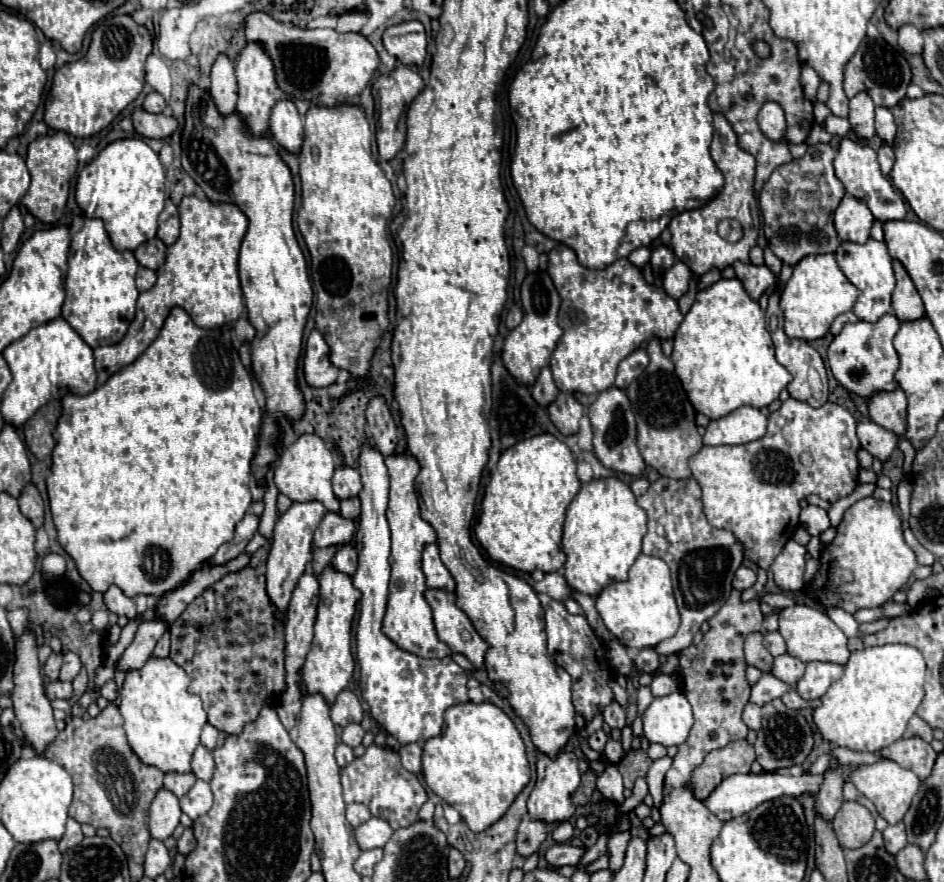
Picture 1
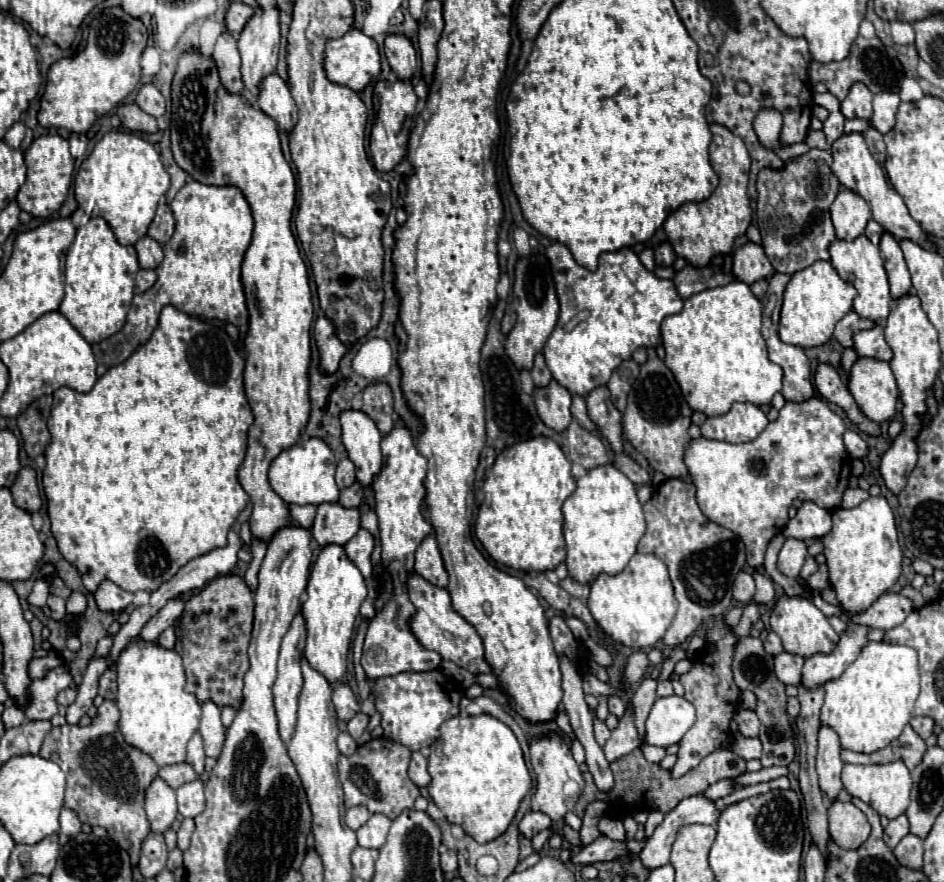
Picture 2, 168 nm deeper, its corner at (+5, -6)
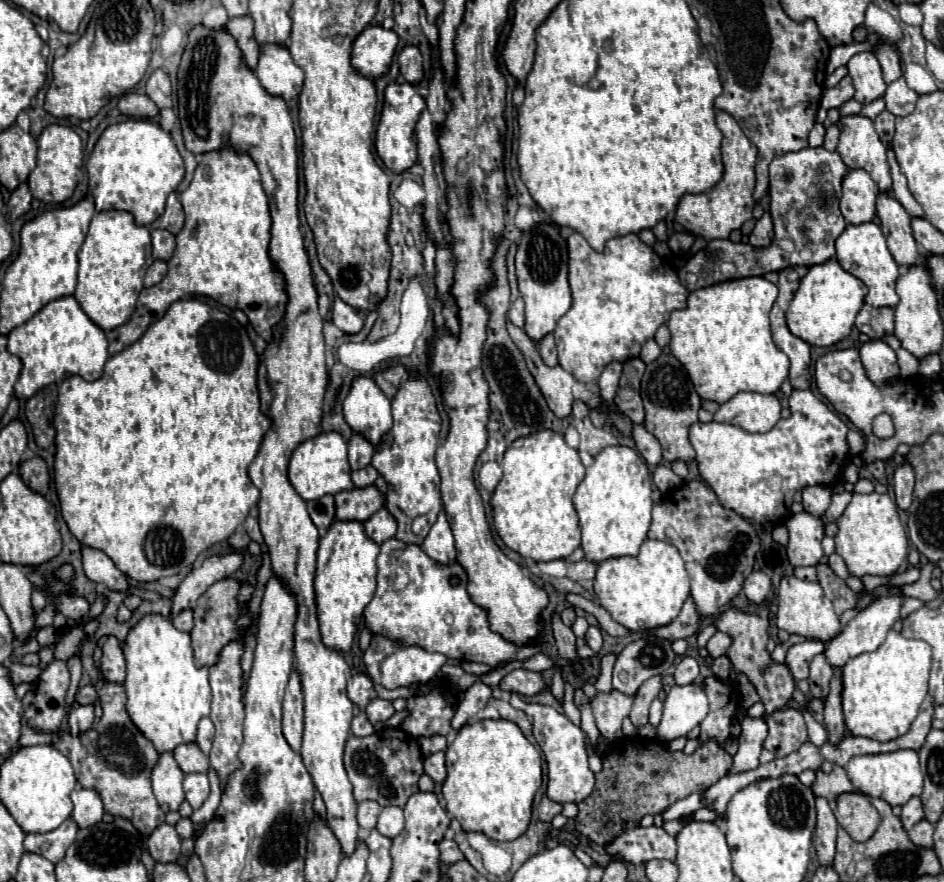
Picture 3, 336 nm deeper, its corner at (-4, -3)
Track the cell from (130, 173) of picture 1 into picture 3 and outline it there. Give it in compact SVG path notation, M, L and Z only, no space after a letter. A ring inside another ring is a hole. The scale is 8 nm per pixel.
M128 119L110 125L100 135L88 157L86 171L96 211L128 211L134 215L136 225L148 227L160 213L164 213L166 197L180 185L184 163L172 137L160 125L146 119Z

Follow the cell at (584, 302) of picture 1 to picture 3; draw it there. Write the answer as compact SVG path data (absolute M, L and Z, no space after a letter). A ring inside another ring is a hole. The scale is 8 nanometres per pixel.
M580 233L568 237L568 281L572 289L572 307L558 321L554 329L558 363L562 369L572 373L580 383L594 383L606 365L612 361L628 361L640 355L642 345L654 337L656 329L664 325L674 309L686 307L688 289L682 287L676 271L660 259L652 247L644 245L638 235L624 235L610 239L602 253L596 253Z

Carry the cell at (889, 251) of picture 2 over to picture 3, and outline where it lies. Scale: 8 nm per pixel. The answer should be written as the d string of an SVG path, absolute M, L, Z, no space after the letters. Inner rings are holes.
M880 193L878 201L876 201L876 209L878 209L878 217L882 221L882 233L886 237L888 249L894 257L894 261L900 267L908 267L908 265L916 265L918 263L918 245L912 237L912 229L910 229L910 215L906 213L906 209L888 193Z

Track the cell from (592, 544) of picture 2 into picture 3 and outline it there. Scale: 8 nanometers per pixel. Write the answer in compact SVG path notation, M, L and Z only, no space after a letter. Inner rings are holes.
M622 445L606 447L600 451L594 459L594 465L586 469L584 481L578 485L574 493L574 507L580 517L580 529L582 529L582 549L588 561L592 563L602 563L606 559L614 557L636 557L642 541L646 539L648 527L652 523L652 479L648 473L648 467L644 459L638 455L638 451Z

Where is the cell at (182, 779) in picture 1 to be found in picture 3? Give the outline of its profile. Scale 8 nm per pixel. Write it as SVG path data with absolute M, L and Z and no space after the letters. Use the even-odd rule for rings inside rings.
M184 743L174 749L174 759L178 767L188 775L188 773L206 773L210 763L208 757L198 749L196 743Z

